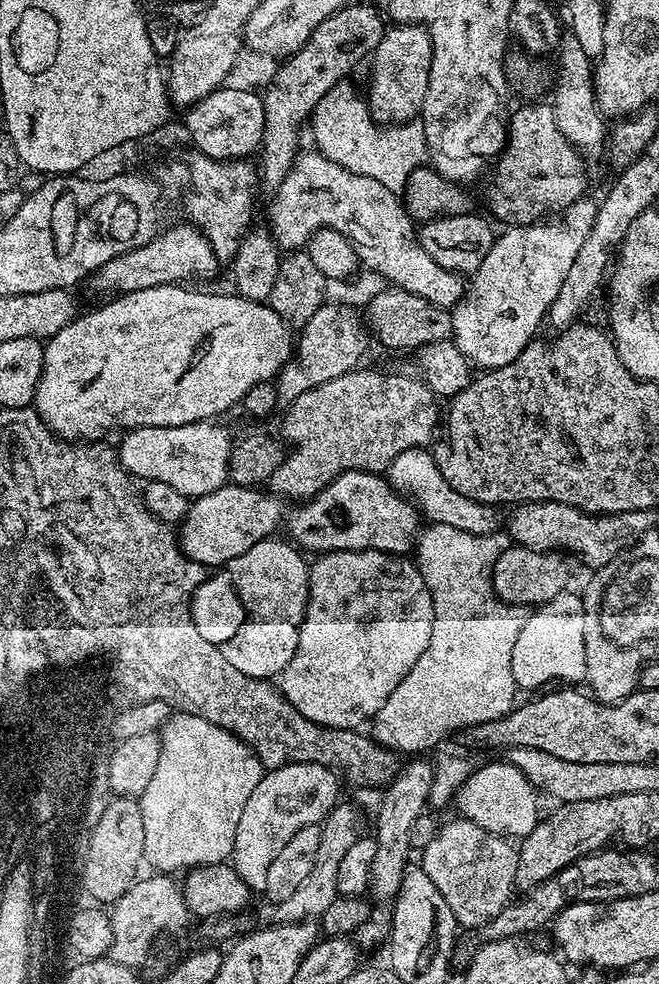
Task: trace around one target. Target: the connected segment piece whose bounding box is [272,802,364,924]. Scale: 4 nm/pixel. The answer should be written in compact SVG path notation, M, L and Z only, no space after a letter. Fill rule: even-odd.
M337 803L336 807L324 817L320 824L321 841L318 842L313 869L310 870L306 880L294 890L292 897L286 898L285 902L273 907L274 917L272 918L275 923L295 924L319 919L326 907L330 906L330 903L339 895L338 866L342 866L342 858L346 858L346 850L350 850L354 842L362 839L363 832L360 831L364 828L364 820L360 817L359 810L352 804L344 803Z

